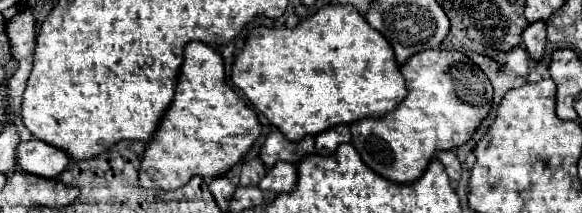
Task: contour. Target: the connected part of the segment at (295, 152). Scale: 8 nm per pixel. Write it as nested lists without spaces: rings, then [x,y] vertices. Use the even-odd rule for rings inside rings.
[[[273,128],[259,150],[259,158],[263,160],[265,166],[273,166],[279,160],[295,164],[295,162],[299,162],[299,158],[303,158],[303,154],[315,152],[313,144],[315,144],[313,136],[305,136],[297,142],[291,142],[283,136],[283,132],[279,128]]]

